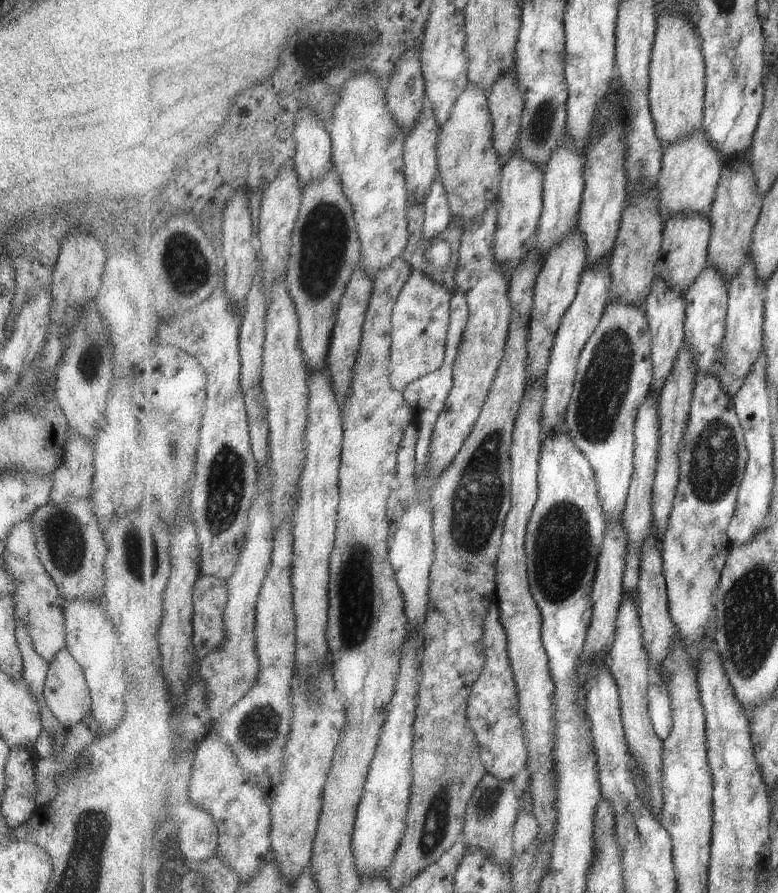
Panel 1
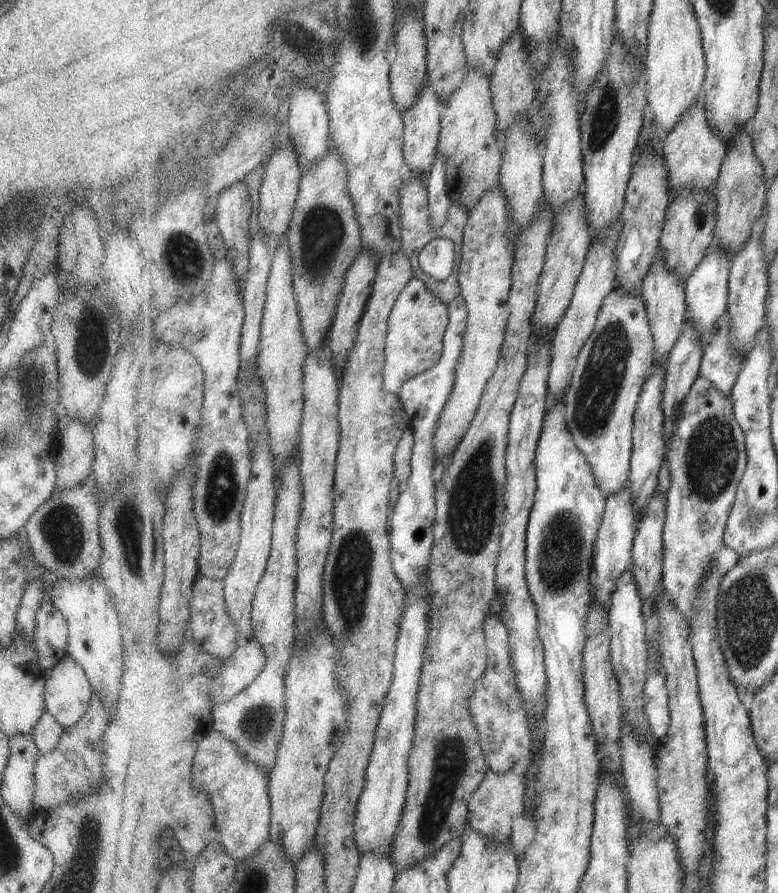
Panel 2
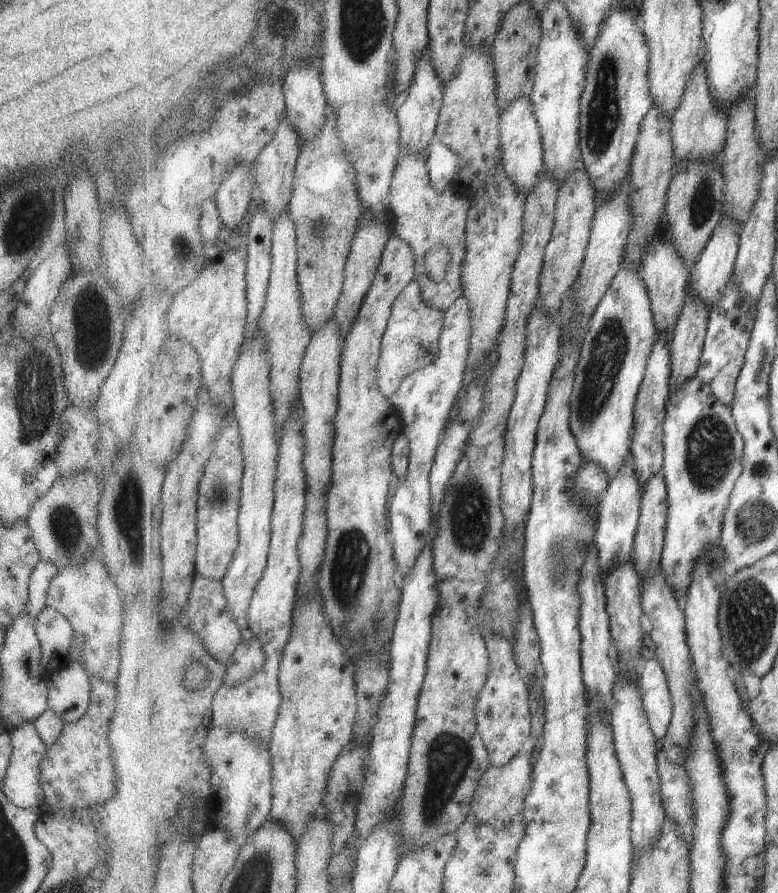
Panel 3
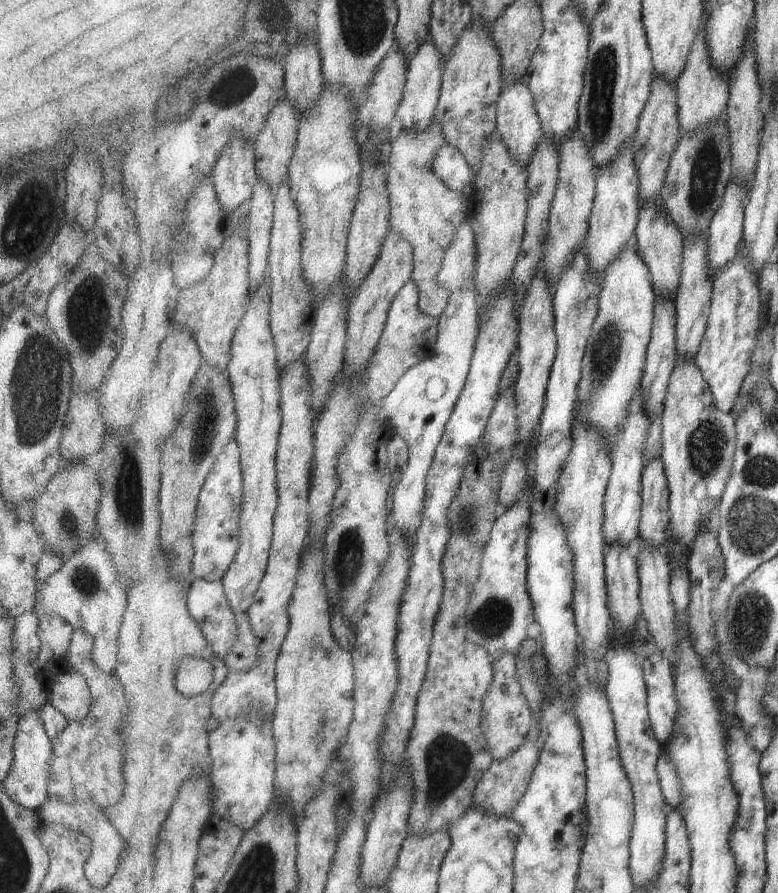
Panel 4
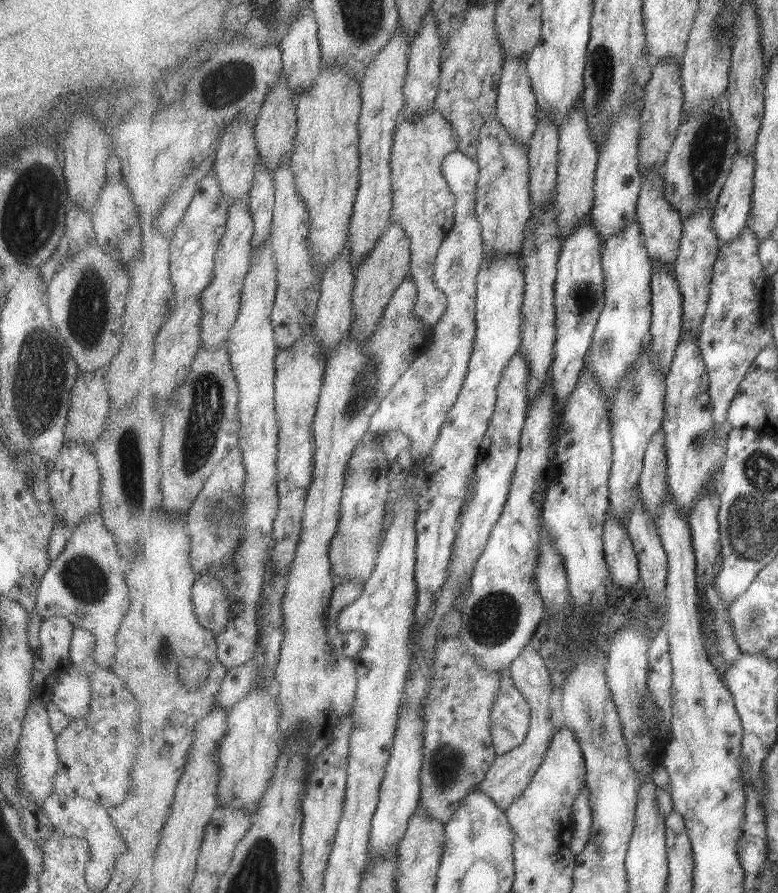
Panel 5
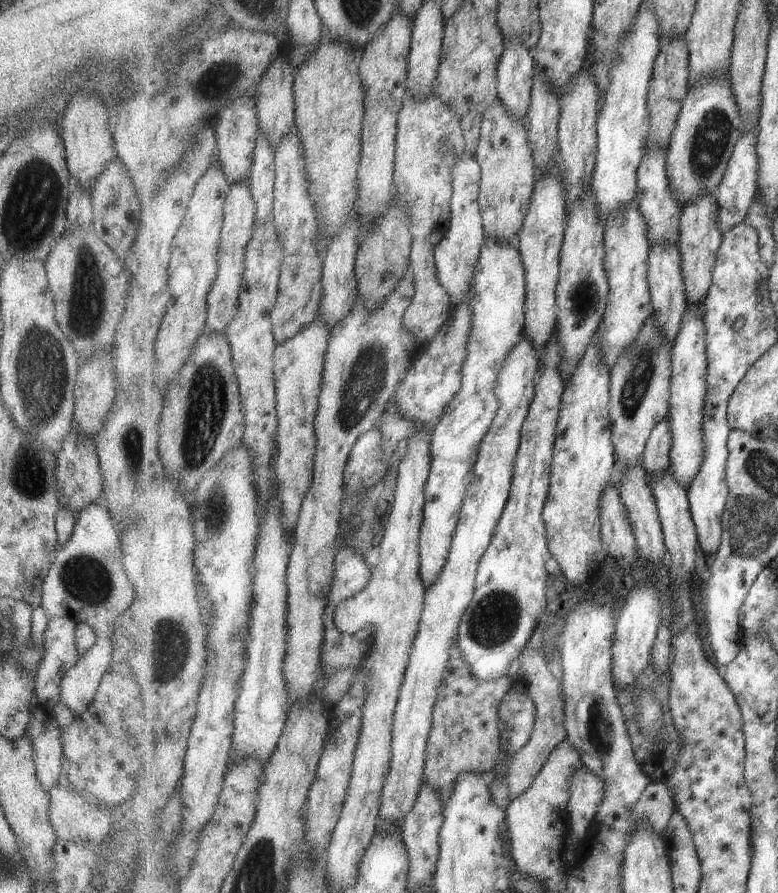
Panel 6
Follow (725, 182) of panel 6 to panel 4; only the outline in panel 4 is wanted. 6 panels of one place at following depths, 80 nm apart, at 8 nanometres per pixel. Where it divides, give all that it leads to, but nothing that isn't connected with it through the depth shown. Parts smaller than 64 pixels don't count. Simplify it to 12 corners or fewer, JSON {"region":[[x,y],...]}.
{"region":[[731,181],[708,235],[710,274],[738,255],[749,185]]}

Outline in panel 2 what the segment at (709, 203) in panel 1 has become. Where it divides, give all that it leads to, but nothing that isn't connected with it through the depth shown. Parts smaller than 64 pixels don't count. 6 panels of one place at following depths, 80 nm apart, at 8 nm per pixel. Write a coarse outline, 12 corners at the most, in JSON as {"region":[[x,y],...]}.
{"region":[[706,98],[664,140],[672,192],[718,184],[728,143]]}

